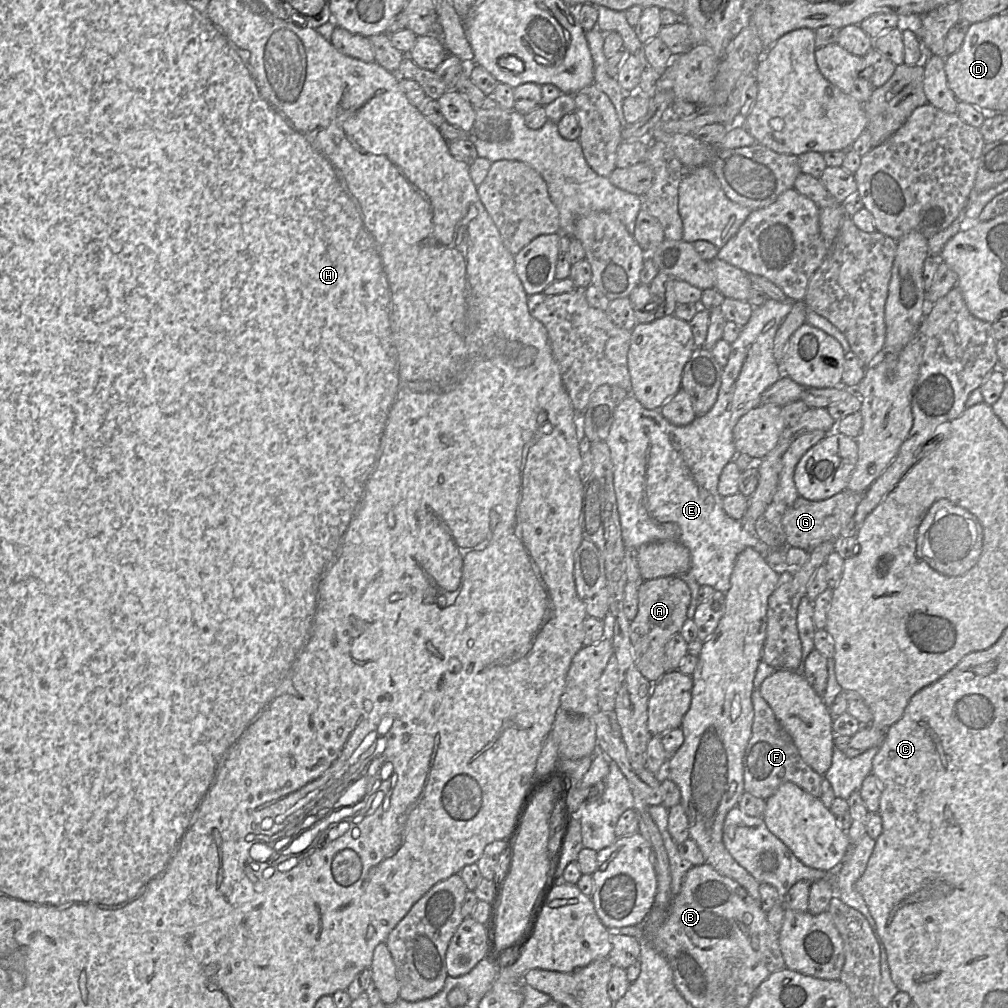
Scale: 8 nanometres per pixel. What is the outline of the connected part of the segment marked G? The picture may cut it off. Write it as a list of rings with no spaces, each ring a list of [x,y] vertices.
[[[845,490],[823,501],[810,501],[799,496],[782,519],[786,546],[810,552],[825,542],[834,542],[845,535],[856,535],[854,515],[863,494]]]

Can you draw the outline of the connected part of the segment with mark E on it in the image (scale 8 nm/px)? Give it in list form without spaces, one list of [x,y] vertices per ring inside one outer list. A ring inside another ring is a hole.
[[[768,299],[762,306],[753,307],[753,312],[747,324],[742,327],[738,338],[731,343],[730,355],[727,364],[723,367],[721,386],[719,389],[718,397],[709,412],[705,415],[696,417],[692,423],[686,426],[675,426],[665,419],[659,410],[648,410],[644,408],[638,400],[629,394],[614,410],[614,418],[610,427],[609,433],[605,442],[610,450],[611,461],[613,465],[613,486],[617,502],[617,510],[619,514],[622,539],[625,547],[630,547],[635,550],[642,545],[662,542],[662,541],[677,541],[684,545],[691,555],[691,568],[689,573],[698,582],[700,586],[711,586],[715,591],[726,593],[731,587],[731,575],[738,555],[746,548],[753,548],[763,556],[768,554],[771,549],[767,547],[752,531],[751,526],[747,526],[743,521],[732,519],[726,514],[723,507],[723,497],[718,492],[718,484],[720,475],[724,467],[737,455],[737,450],[733,440],[733,430],[739,419],[748,413],[750,410],[761,405],[761,395],[774,383],[776,383],[783,375],[780,364],[775,360],[773,347],[775,335],[792,309],[793,301],[776,301]]]

